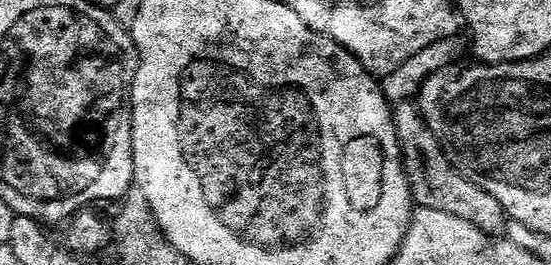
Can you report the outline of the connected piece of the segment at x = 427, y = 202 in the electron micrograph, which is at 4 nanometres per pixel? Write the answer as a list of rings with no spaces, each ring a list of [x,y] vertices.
[[[416,102],[401,103],[398,107],[392,108],[391,114],[393,128],[397,130],[397,143],[401,147],[401,163],[405,166],[409,194],[413,196],[414,204],[427,209],[443,209],[455,217],[463,217],[463,221],[471,221],[471,225],[475,225],[475,229],[483,229],[489,235],[504,232],[507,216],[503,205],[499,205],[499,201],[495,201],[495,197],[491,197],[491,193],[487,193],[487,189],[479,189],[479,185],[475,185],[475,181],[467,181],[467,177],[463,177],[463,173],[459,173],[455,169],[455,165],[451,165],[451,161],[447,161],[439,141],[435,141],[435,135],[431,133],[431,129],[421,115],[420,106]]]

